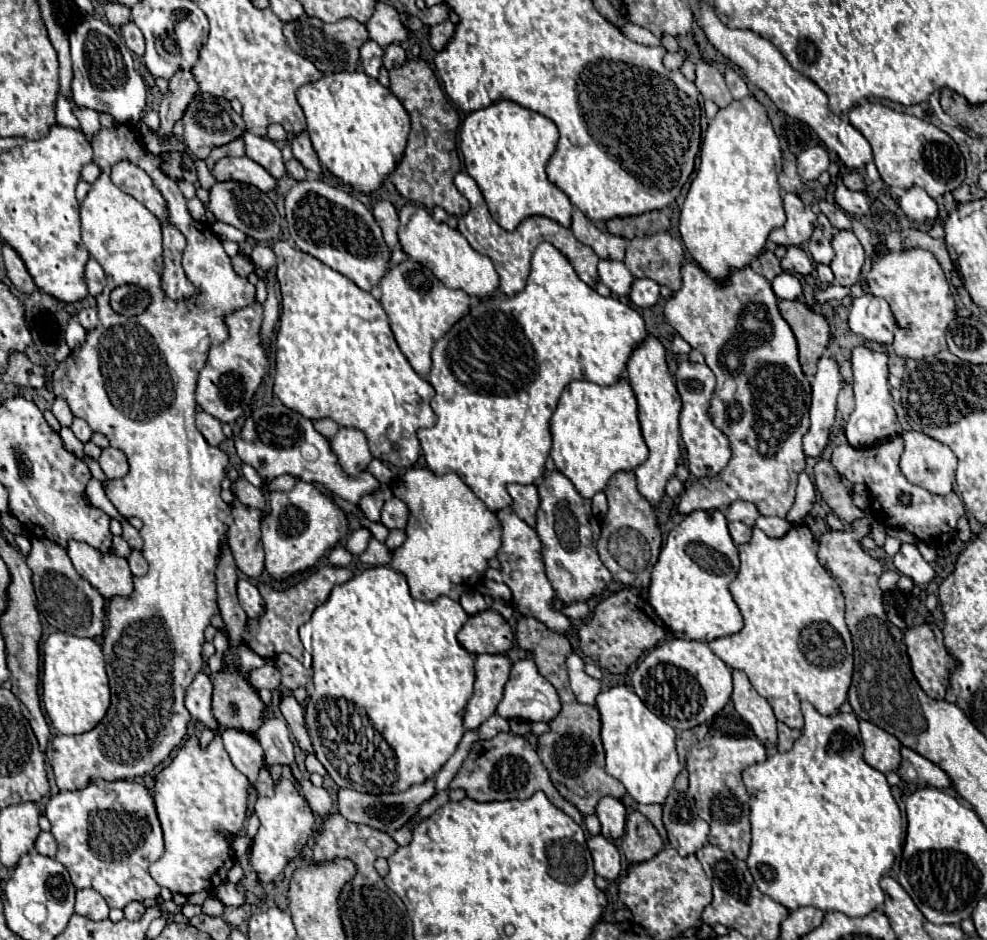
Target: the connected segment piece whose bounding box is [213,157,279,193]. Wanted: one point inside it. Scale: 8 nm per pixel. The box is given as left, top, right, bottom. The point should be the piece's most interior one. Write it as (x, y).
(243, 169)

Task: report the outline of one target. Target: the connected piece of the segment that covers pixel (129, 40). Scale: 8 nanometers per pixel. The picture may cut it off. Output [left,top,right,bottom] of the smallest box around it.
[121,21,145,57]

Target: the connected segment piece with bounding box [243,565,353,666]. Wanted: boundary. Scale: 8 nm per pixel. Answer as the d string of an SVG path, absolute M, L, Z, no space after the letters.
M325 565L325 567L319 567L311 573L309 579L289 587L289 589L283 589L283 591L277 591L273 589L269 583L263 585L259 583L259 591L265 599L265 615L253 619L253 621L247 621L247 627L245 627L245 635L243 635L243 641L261 657L265 659L275 659L275 655L281 655L281 653L289 653L293 655L295 659L303 662L304 666L310 666L311 664L305 664L312 662L312 657L305 653L305 649L302 642L299 641L299 633L297 629L307 623L317 607L317 591L319 589L333 589L335 585L339 583L345 583L353 577L353 573L347 569L347 567L333 567L333 565Z

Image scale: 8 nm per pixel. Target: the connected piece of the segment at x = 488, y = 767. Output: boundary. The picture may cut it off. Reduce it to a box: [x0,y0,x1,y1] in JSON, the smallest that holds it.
[449,733,583,825]

